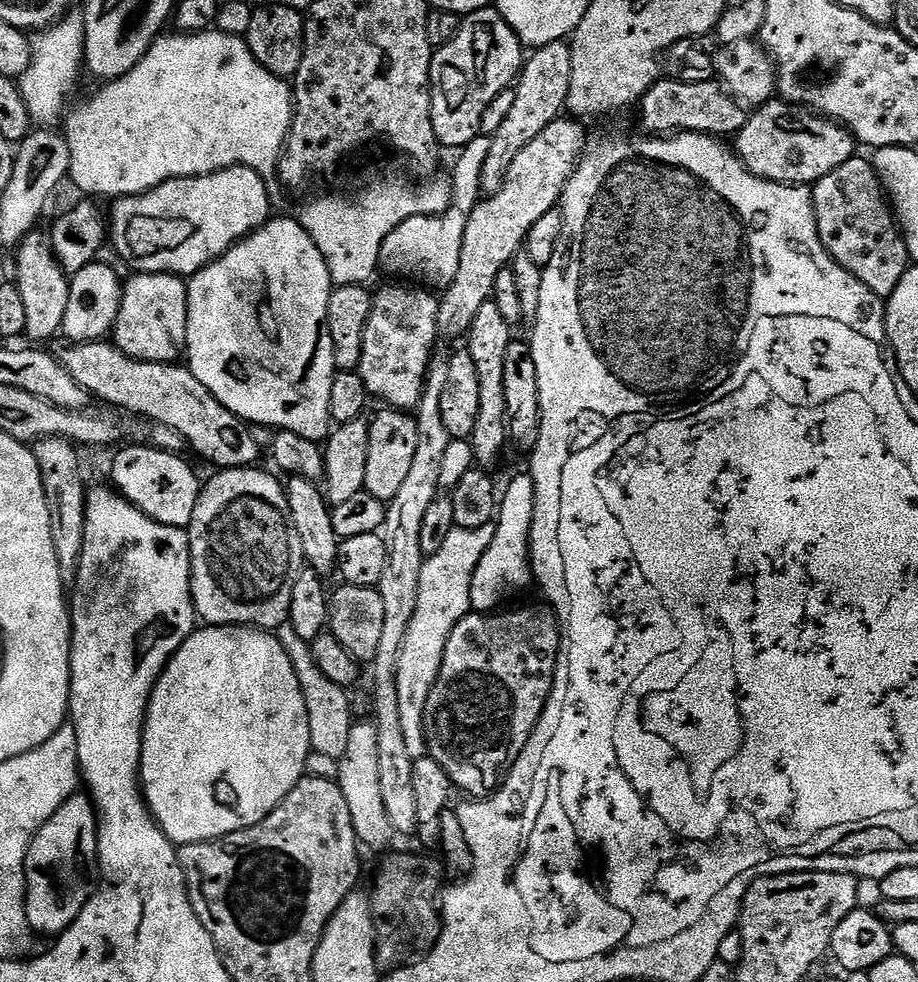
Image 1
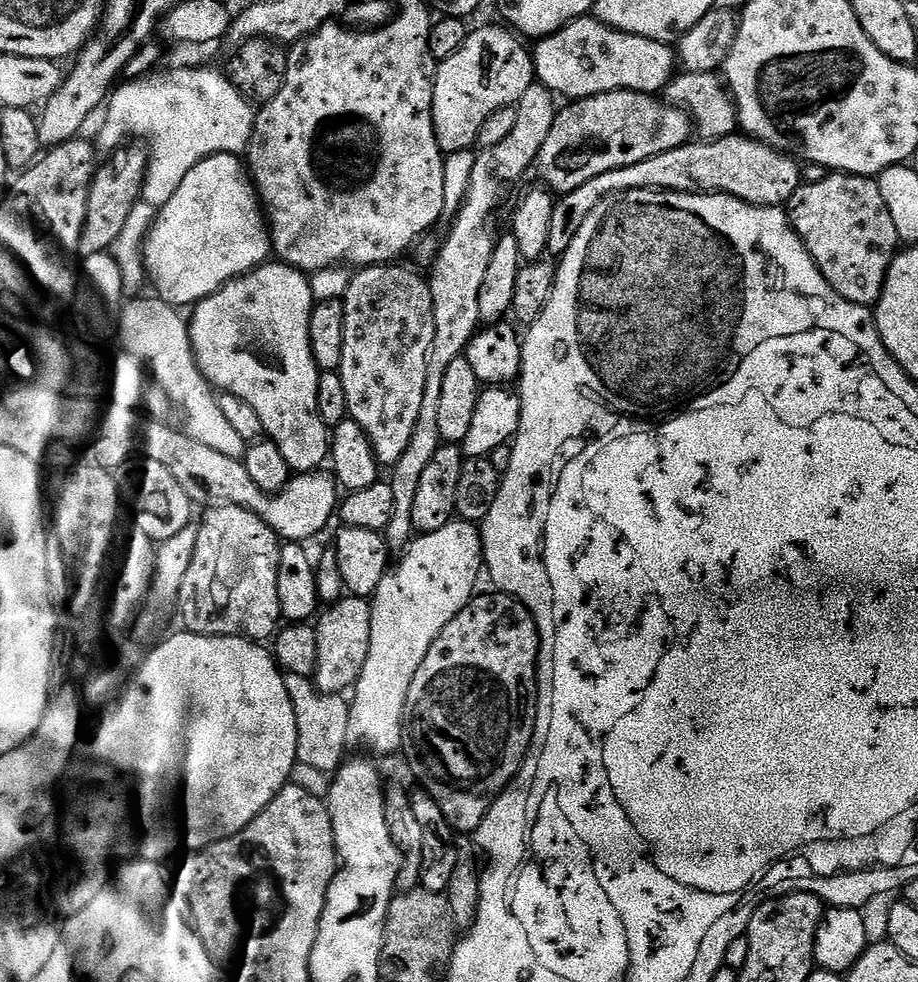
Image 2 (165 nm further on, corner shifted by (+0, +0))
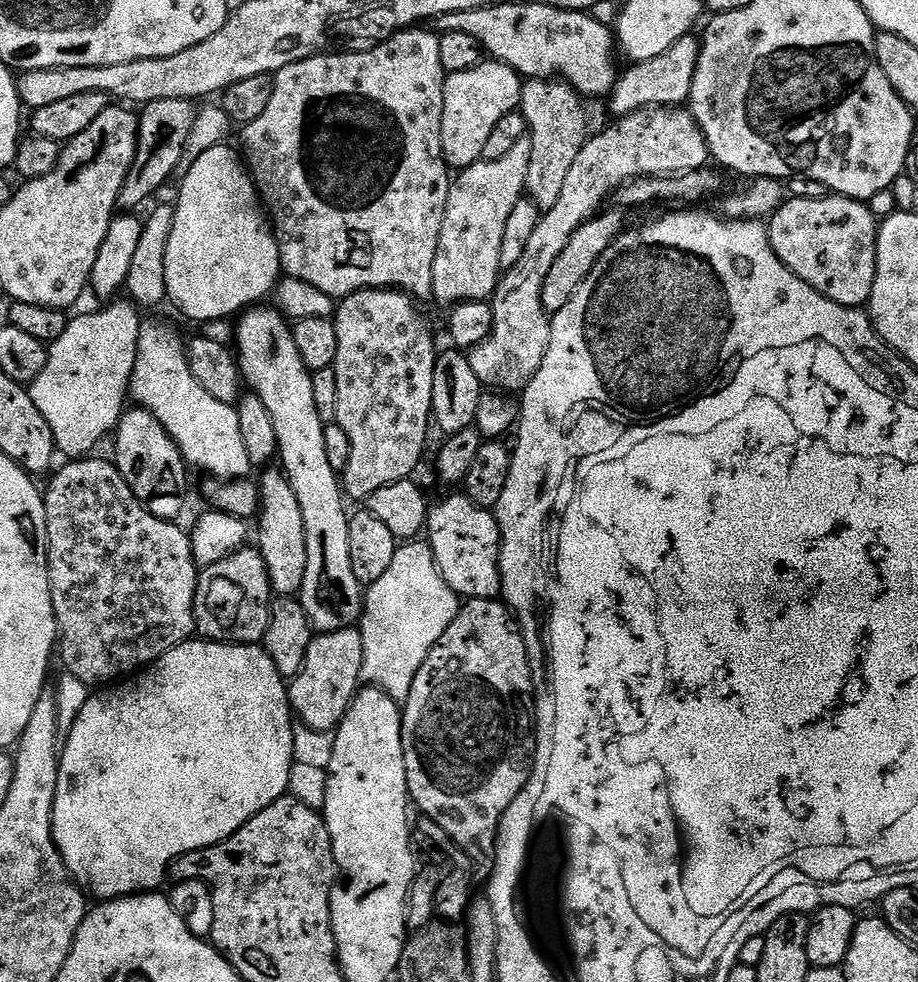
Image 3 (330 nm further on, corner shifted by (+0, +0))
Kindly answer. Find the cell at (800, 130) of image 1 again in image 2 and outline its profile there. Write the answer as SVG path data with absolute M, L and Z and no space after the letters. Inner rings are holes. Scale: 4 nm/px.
M733 134L723 136L720 140L707 142L689 142L678 146L674 150L666 150L666 154L658 154L654 158L646 158L646 162L634 162L634 166L626 166L618 170L606 170L606 174L598 174L598 178L590 178L578 190L570 190L563 193L557 199L554 206L554 219L550 221L550 242L547 255L552 258L563 256L564 251L574 242L574 234L582 230L582 222L590 218L590 210L615 192L626 190L642 190L643 188L656 188L659 192L698 192L701 194L723 194L744 200L747 204L755 204L758 208L775 208L787 205L788 200L800 189L802 177L800 177L801 165L789 153L778 152L761 140L753 140L747 134Z

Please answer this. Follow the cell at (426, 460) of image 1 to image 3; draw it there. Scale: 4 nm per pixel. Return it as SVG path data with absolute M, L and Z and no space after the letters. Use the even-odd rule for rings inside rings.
M526 138L520 140L504 157L497 160L482 158L453 179L446 198L442 234L438 238L438 254L434 258L433 301L455 306L468 300L487 301L495 292L502 275L500 262L506 222L514 206L526 196L531 145Z

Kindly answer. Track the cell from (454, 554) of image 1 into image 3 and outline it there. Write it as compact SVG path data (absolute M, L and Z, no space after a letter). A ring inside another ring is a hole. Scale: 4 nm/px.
M425 541L399 545L389 569L367 587L362 600L358 624L363 648L361 683L382 689L402 706L422 662L457 617L461 603L457 593L446 586Z

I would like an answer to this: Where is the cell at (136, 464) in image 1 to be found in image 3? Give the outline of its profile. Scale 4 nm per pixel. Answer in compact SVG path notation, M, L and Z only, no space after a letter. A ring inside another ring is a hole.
M132 406L132 409L129 407L120 417L114 429L115 436L114 463L122 478L126 478L130 490L134 490L134 494L150 510L150 514L163 520L175 521L188 496L189 469L185 465L184 455L172 441L170 434L147 408Z

